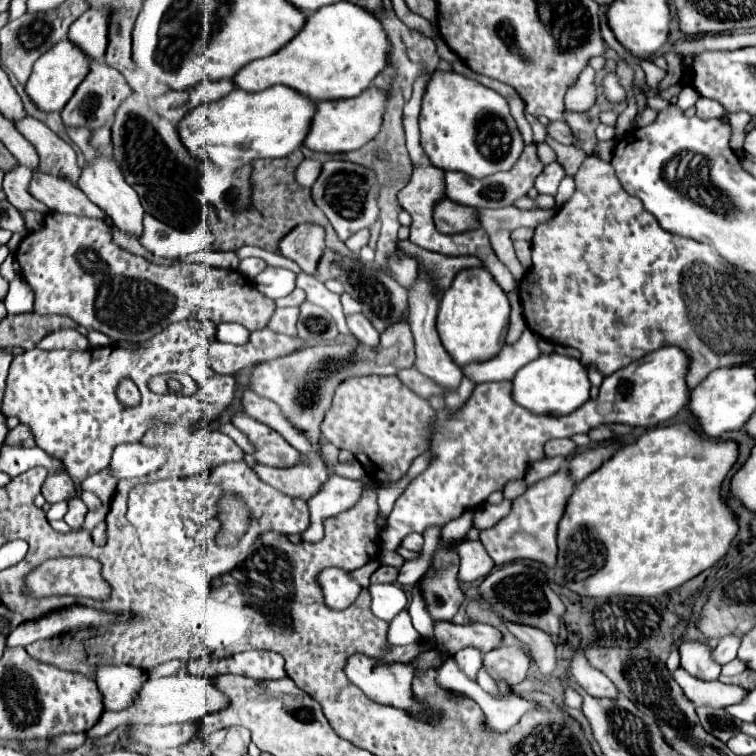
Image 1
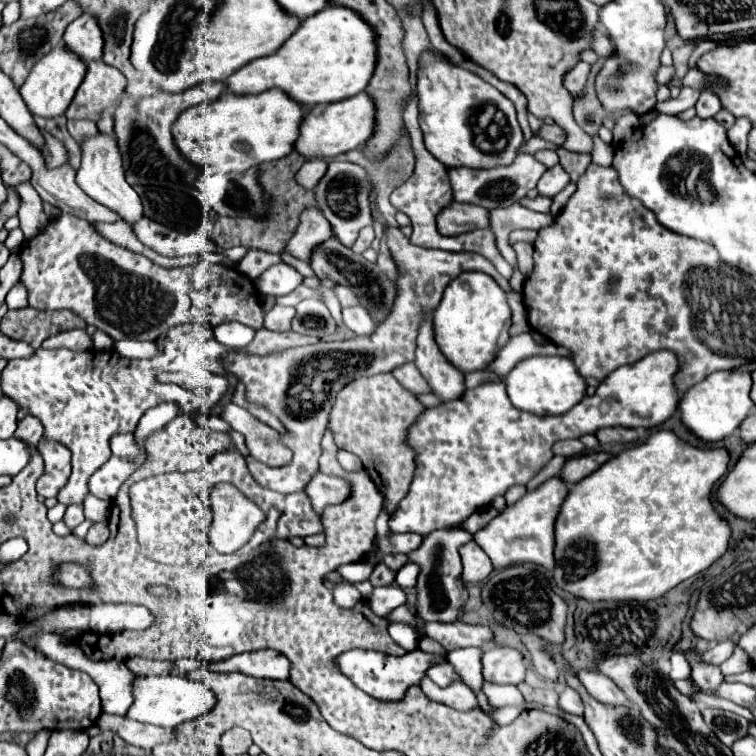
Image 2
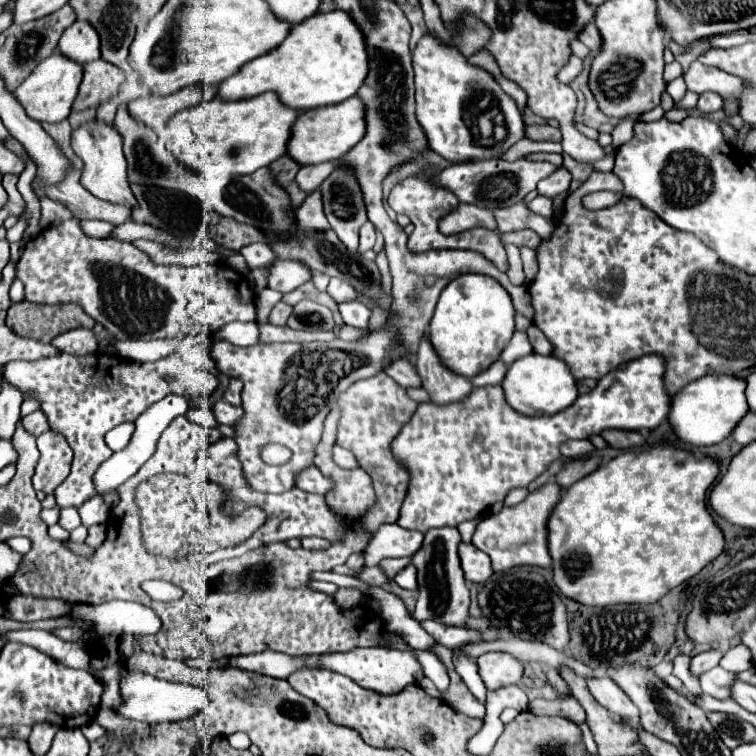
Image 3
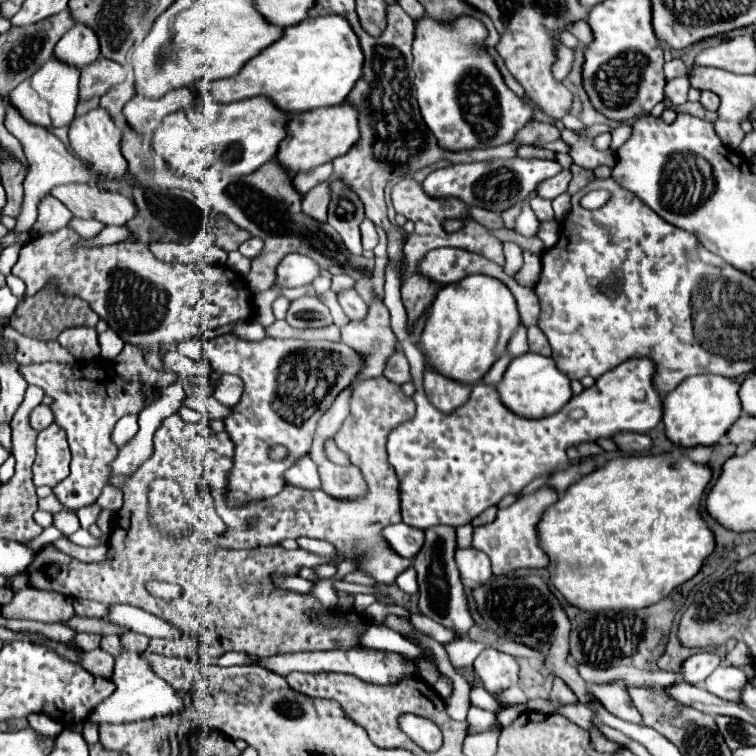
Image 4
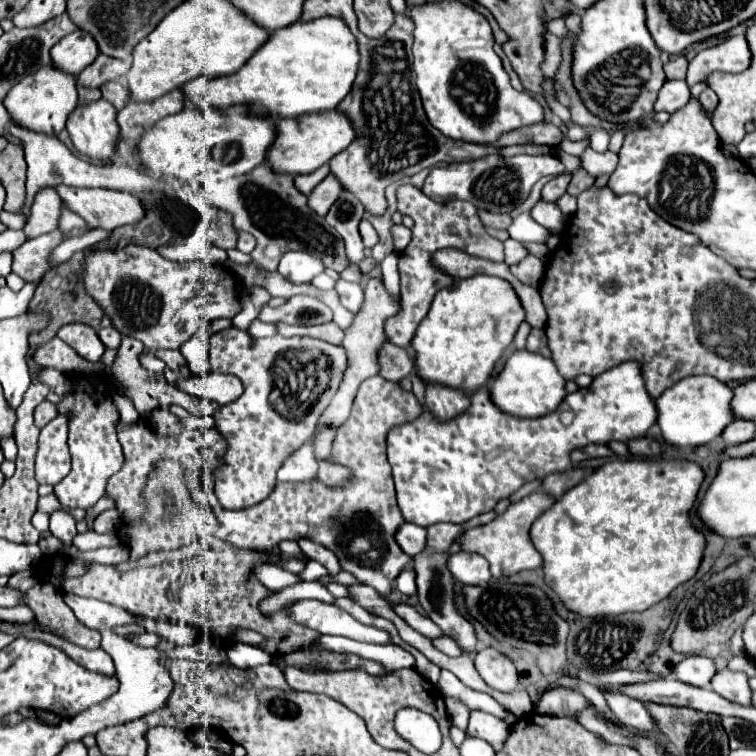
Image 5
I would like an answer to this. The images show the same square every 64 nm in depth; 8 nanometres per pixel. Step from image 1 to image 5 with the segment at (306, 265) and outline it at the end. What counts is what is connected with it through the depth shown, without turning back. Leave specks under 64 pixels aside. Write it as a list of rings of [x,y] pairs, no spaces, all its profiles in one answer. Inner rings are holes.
[[[330,174],[326,176],[310,194],[308,194],[308,206],[320,214],[320,216],[326,216],[326,212],[330,210],[330,206],[334,204],[334,200],[340,196],[342,192],[342,186],[340,182]]]

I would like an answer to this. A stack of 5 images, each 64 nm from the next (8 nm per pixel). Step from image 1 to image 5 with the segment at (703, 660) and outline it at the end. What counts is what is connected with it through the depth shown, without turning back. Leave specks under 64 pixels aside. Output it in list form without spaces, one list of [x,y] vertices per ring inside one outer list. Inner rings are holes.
[[[722,668],[714,674],[710,680],[710,686],[716,694],[730,702],[738,702],[748,706],[750,704],[750,688],[748,688],[748,676],[744,672],[732,672],[728,668]]]

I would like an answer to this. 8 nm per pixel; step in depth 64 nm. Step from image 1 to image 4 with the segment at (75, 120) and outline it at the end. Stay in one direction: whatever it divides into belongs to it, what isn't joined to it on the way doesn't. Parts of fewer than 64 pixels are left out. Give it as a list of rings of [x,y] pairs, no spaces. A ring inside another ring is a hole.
[[[102,56],[92,64],[84,66],[80,76],[80,102],[104,96],[112,86],[124,82],[126,72],[128,72],[126,66],[116,64]]]

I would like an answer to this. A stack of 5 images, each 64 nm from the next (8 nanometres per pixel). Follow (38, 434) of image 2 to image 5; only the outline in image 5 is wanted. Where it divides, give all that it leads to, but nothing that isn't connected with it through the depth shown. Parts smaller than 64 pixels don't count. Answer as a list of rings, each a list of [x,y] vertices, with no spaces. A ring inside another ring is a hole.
[[[44,400],[42,404],[38,404],[36,412],[34,412],[34,422],[38,428],[44,428],[50,420],[54,420],[58,416],[58,410],[56,410],[56,404]]]

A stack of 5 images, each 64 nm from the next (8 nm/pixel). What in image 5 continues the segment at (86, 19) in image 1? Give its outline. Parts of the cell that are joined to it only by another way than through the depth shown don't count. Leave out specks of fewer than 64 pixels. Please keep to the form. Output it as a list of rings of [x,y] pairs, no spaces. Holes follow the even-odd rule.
[[[76,30],[58,42],[52,48],[50,56],[56,68],[62,68],[64,72],[78,76],[86,66],[90,66],[96,60],[98,44],[88,32]]]

